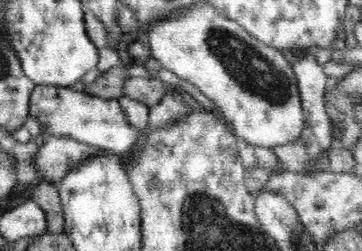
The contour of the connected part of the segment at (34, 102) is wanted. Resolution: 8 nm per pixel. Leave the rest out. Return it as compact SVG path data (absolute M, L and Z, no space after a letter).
M36 85L31 93L29 116L34 116L42 125L42 135L69 136L78 142L95 146L115 154L124 154L139 143L144 132L127 121L118 99L105 99L87 95L69 87Z

